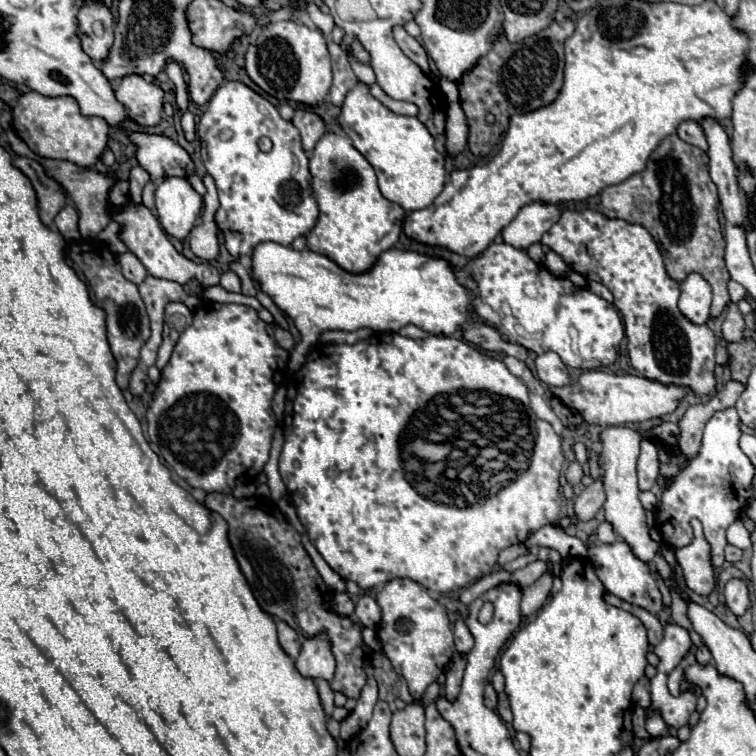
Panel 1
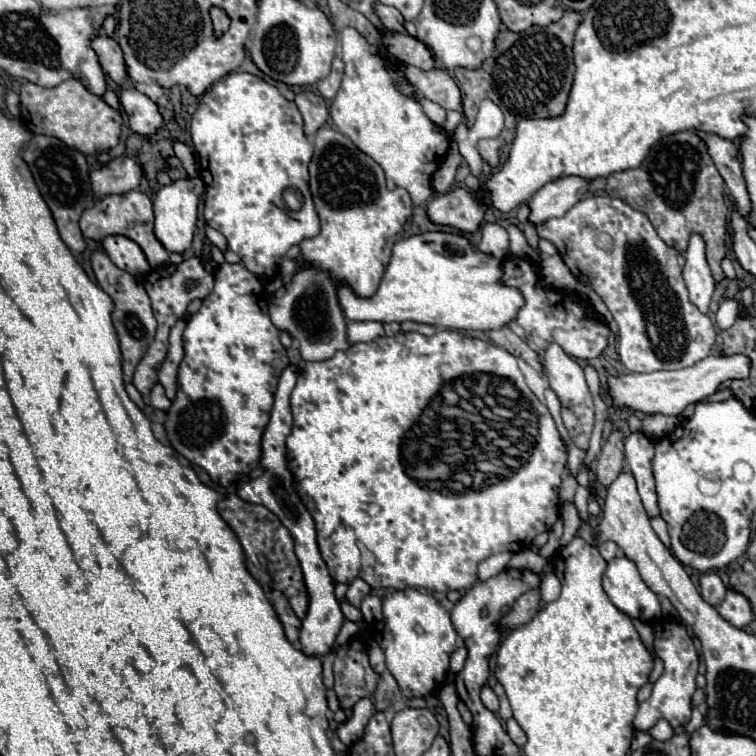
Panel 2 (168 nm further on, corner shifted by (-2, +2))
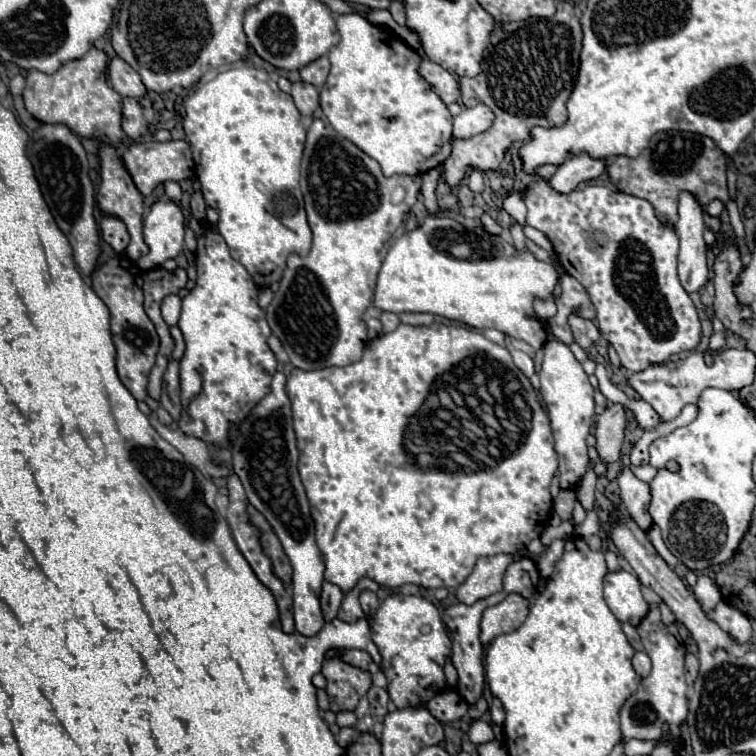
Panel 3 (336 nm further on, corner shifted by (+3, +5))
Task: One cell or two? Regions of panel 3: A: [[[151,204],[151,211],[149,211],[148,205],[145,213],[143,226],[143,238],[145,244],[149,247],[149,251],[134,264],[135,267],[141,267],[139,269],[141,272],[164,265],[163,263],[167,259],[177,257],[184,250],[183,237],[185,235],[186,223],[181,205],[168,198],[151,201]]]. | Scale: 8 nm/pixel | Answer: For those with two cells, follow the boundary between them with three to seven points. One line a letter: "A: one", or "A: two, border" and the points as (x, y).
A: one

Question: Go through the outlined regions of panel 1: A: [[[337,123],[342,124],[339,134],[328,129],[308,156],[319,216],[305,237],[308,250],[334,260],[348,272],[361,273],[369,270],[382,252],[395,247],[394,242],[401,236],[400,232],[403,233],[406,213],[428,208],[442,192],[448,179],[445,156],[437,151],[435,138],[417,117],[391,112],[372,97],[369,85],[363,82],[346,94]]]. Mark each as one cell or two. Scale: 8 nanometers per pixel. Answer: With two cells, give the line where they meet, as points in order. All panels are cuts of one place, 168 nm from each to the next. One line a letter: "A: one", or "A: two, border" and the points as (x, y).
A: two, border (341, 131), (349, 137), (353, 147), (373, 169), (378, 189), (406, 212)

